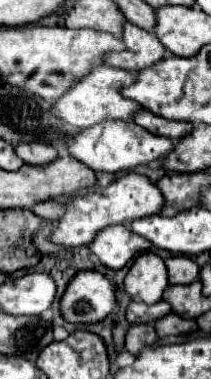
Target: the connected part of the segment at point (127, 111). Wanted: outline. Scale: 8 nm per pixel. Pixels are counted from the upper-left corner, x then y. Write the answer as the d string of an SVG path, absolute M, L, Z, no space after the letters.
M109 65L95 67L95 69L91 69L91 73L85 79L81 79L73 89L69 89L63 97L59 97L53 103L53 115L73 127L83 127L83 129L93 127L105 119L131 121L133 115L137 113L137 109L141 109L141 105L123 97L121 89L127 85L133 85L135 81L137 81L137 73L109 67Z

